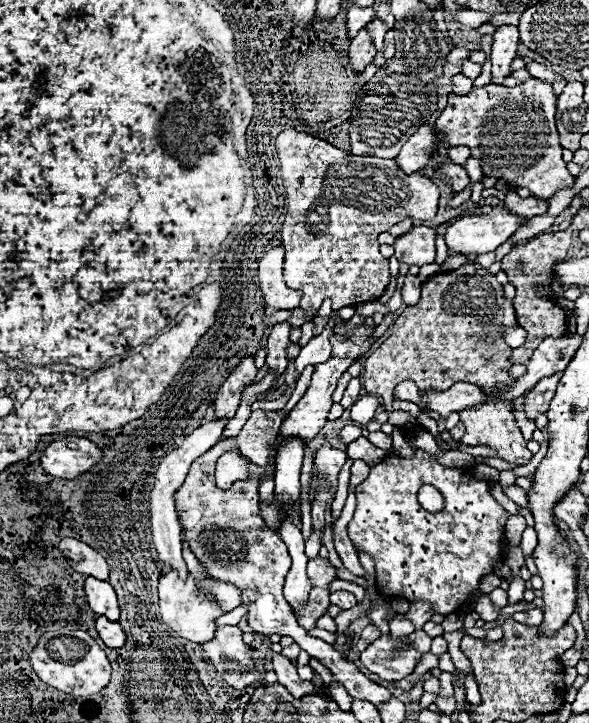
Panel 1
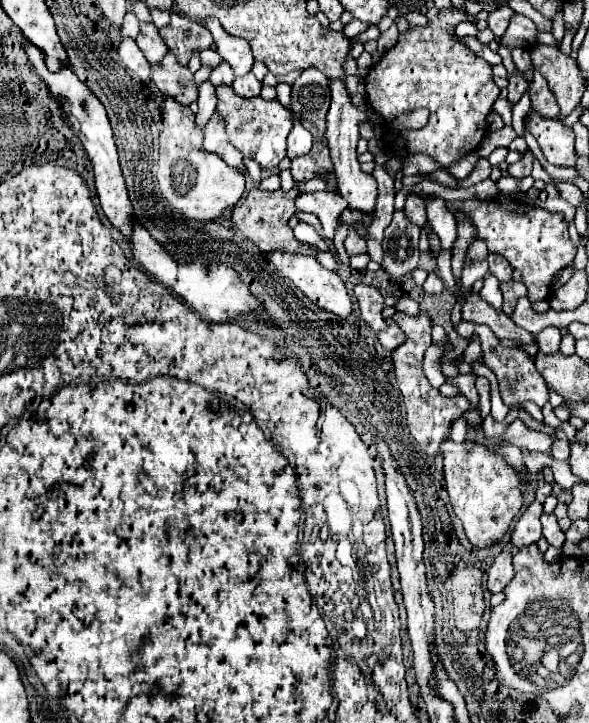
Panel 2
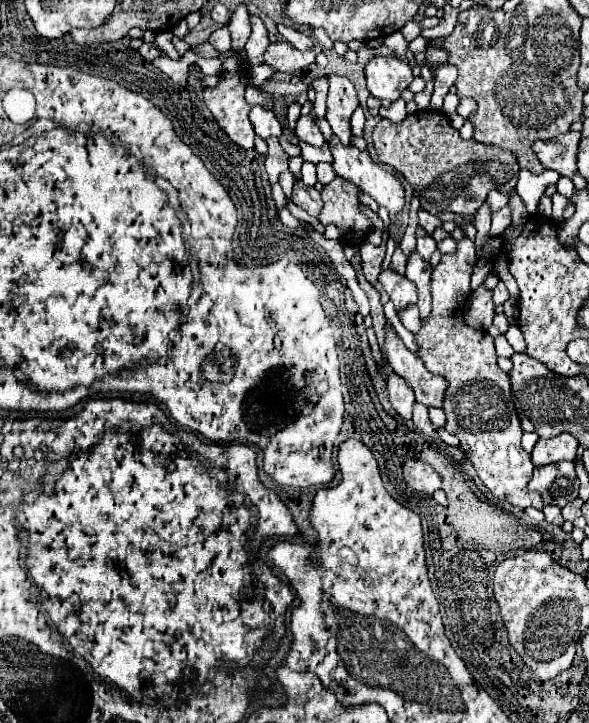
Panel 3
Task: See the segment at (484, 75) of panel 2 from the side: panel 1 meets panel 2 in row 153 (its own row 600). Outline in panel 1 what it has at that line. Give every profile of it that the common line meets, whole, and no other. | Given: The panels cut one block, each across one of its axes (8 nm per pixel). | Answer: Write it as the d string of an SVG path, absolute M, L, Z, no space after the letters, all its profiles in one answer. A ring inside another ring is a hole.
M416 450L412 458L400 458L396 454L386 456L370 470L370 476L356 486L356 512L348 524L348 536L356 550L364 550L376 564L376 586L384 596L396 596L410 602L424 600L436 614L448 616L460 606L468 604L472 592L478 590L482 576L492 574L494 566L502 558L500 540L504 536L504 524L508 512L492 498L486 480L470 478L468 470L446 468L438 460ZM422 484L434 484L444 496L444 510L438 514L426 512L418 504L418 488Z

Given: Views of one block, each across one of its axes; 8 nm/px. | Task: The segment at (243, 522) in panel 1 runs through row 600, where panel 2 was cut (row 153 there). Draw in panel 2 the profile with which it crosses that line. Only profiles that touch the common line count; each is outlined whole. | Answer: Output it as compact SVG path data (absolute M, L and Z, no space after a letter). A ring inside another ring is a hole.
M218 86L218 112L226 120L226 132L230 142L248 158L256 160L262 168L276 168L286 156L286 138L292 128L292 112L286 110L278 100L266 102L260 96L240 98L230 86Z

